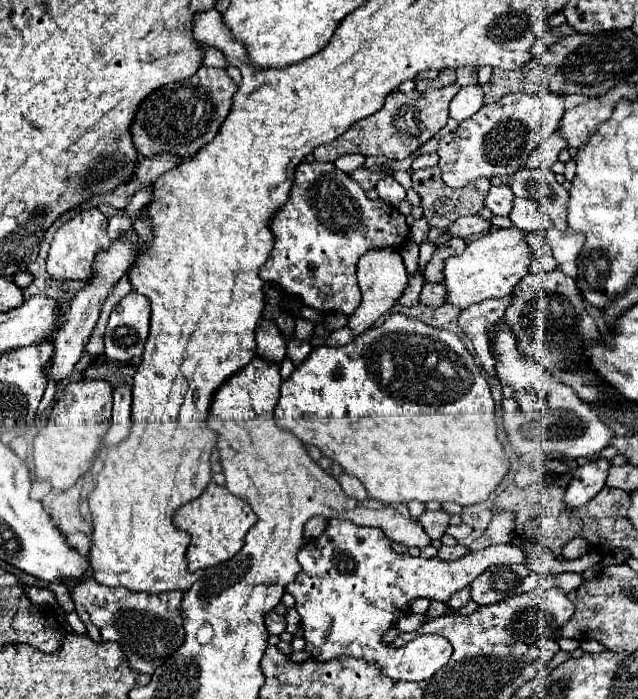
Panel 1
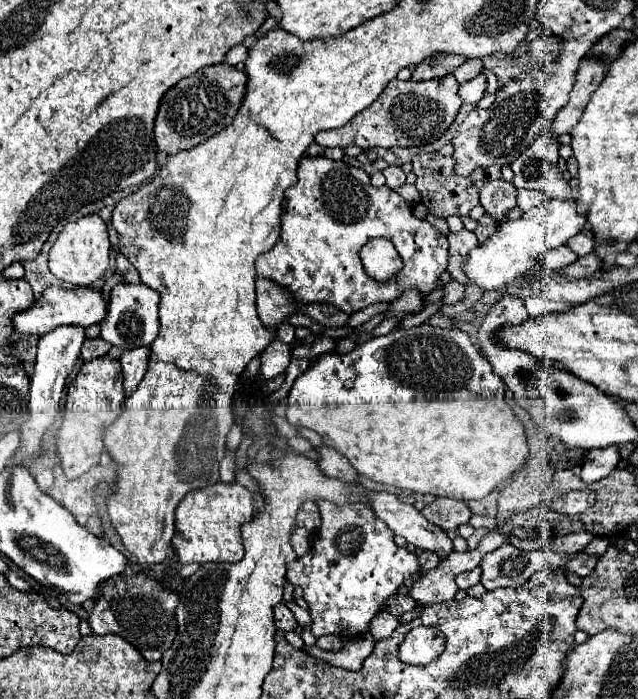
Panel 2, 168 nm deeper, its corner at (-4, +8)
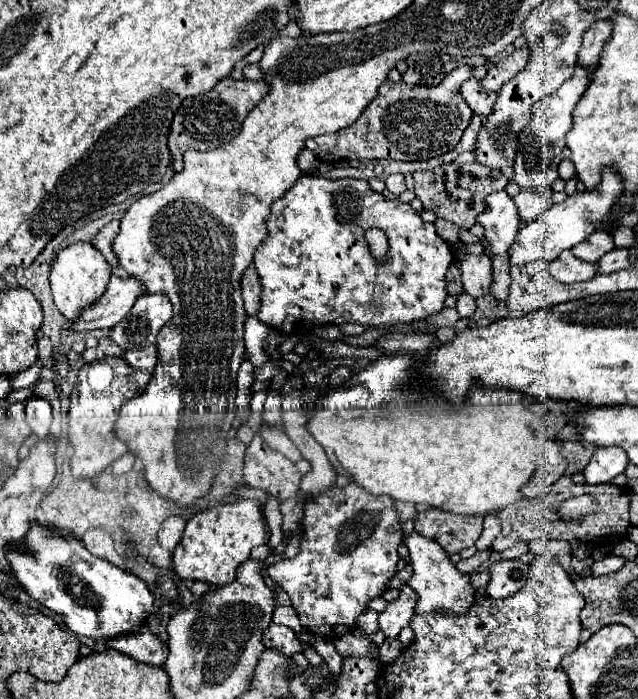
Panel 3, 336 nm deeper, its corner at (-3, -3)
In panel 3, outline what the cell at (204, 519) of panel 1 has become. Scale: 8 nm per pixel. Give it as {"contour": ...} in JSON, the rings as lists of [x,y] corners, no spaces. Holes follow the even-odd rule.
{"contour":[[[240,498],[236,502],[220,502],[208,508],[200,508],[188,516],[182,540],[172,552],[174,570],[180,578],[224,586],[236,580],[236,568],[240,562],[250,558],[252,548],[266,544],[268,540],[270,528],[258,500]]]}

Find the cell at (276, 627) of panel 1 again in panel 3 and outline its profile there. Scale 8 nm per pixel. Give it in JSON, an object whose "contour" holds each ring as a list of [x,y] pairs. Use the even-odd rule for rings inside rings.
{"contour":[[[274,622],[266,628],[262,642],[266,648],[276,648],[284,656],[292,656],[296,652],[302,652],[302,644],[300,644],[298,636],[294,634],[294,630],[288,626],[274,624]]]}

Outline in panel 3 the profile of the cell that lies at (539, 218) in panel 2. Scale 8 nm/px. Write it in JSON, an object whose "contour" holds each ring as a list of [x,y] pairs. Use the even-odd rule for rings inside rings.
{"contour":[[[604,168],[604,176],[600,182],[600,188],[592,192],[582,192],[582,194],[572,194],[568,196],[562,204],[554,204],[546,212],[542,212],[536,220],[520,228],[516,242],[510,248],[510,264],[514,266],[526,266],[536,260],[546,260],[552,262],[556,260],[564,250],[570,250],[572,246],[580,244],[584,238],[588,238],[594,230],[600,228],[604,222],[604,216],[608,216],[610,206],[614,204],[622,192],[622,182],[616,176],[612,168]]]}

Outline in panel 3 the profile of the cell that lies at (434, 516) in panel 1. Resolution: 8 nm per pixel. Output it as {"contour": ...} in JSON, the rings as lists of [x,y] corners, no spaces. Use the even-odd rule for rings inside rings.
{"contour":[[[432,508],[416,516],[416,532],[436,540],[448,554],[452,554],[474,546],[482,532],[482,516],[460,516]]]}

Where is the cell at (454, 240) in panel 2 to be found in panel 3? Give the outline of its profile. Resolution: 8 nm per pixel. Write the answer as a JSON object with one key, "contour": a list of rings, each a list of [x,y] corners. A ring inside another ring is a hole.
{"contour":[[[458,244],[454,264],[460,268],[460,278],[462,278],[466,294],[470,294],[472,298],[480,298],[490,292],[492,260],[486,254],[474,256],[466,252],[462,244]]]}

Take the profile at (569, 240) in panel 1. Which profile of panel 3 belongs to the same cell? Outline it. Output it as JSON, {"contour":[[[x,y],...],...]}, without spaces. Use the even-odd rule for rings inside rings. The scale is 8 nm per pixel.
{"contour":[[[596,230],[592,232],[592,236],[588,236],[588,240],[576,244],[576,248],[572,248],[572,254],[586,262],[598,262],[610,250],[614,250],[612,234],[608,234],[606,230]]]}

